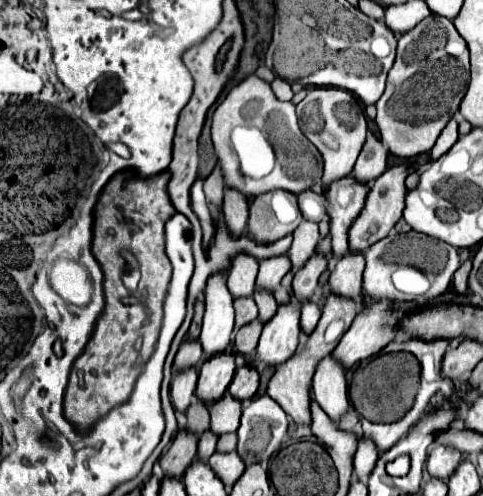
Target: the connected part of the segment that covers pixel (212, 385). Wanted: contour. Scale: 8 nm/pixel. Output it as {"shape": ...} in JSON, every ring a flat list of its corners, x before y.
{"shape":[[227,349,227,353,217,353,215,357,209,357,199,367,197,397,205,403,219,399,227,391,233,375,235,375,235,353,231,349]]}

